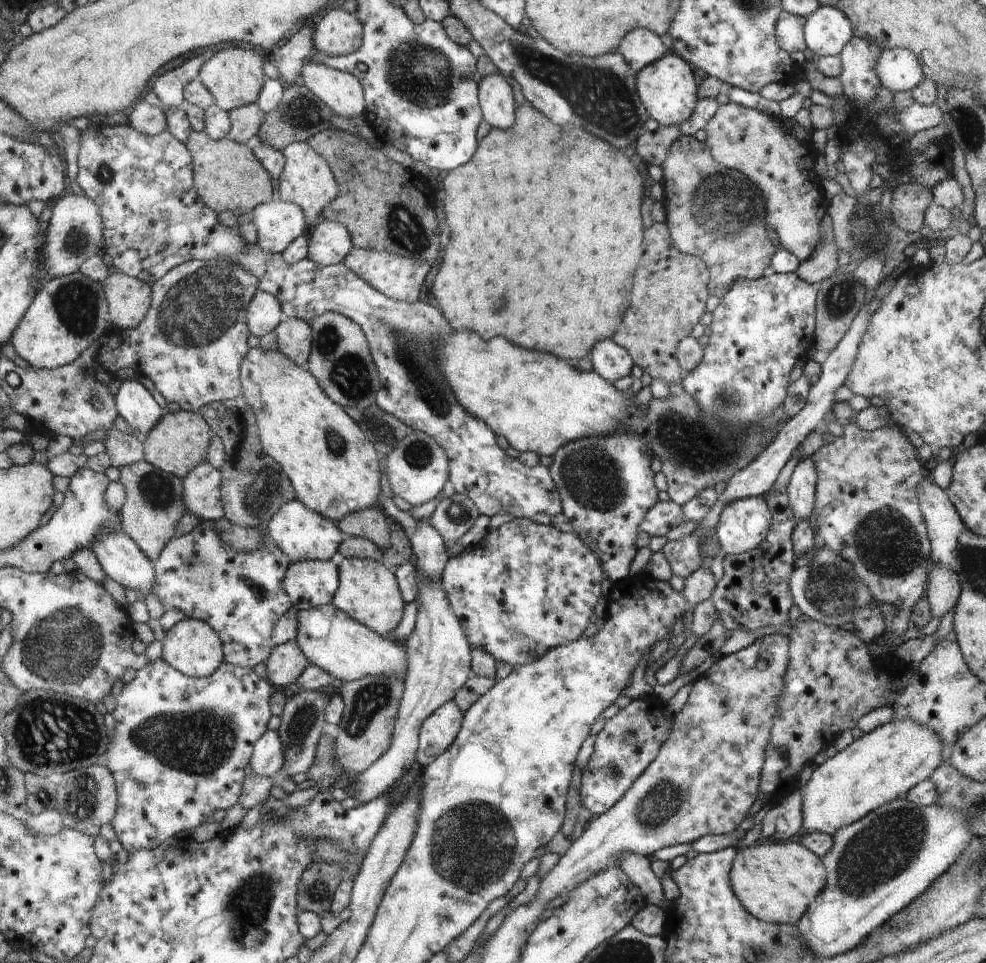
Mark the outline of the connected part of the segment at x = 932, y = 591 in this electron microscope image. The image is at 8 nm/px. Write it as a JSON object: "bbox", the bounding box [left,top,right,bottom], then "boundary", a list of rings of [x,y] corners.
{"bbox":[926,565,961,616],"boundary":[[[935,565],[926,587],[926,596],[933,616],[946,616],[946,613],[956,606],[960,594],[961,586],[957,576],[950,569]]]}

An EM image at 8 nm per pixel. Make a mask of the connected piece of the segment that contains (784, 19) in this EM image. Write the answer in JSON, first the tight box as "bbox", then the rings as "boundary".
{"bbox":[776,10,808,52],"boundary":[[[782,10],[776,26],[777,43],[786,52],[804,52],[808,48],[804,28],[804,17]]]}

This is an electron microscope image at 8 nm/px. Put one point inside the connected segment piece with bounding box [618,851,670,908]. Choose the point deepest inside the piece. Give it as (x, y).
(638, 868)

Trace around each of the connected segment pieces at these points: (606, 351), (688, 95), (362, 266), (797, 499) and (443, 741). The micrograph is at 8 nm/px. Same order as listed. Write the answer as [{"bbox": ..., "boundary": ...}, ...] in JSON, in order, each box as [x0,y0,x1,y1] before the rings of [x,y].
[{"bbox":[590,340,634,384],"boundary":[[[602,340],[590,352],[593,370],[613,384],[634,368],[629,352],[613,340]]]},{"bbox":[637,52,696,126],"boundary":[[[674,52],[666,53],[656,63],[641,68],[637,72],[637,92],[646,108],[649,109],[651,118],[658,122],[659,126],[680,125],[691,118],[696,102],[696,80],[692,74],[692,68],[686,64],[683,57],[678,58]]]},{"bbox":[343,247,432,303],"boundary":[[[352,247],[351,251],[344,258],[343,263],[368,284],[373,285],[387,297],[397,301],[408,301],[416,303],[420,296],[420,288],[426,280],[426,274],[430,272],[432,266],[428,266],[428,261],[411,259],[408,257],[398,256],[391,252],[378,252],[374,249],[365,249]]]},{"bbox":[787,454,817,521],"boundary":[[[804,454],[794,468],[787,485],[789,505],[798,521],[813,521],[816,487],[817,470],[814,461]]]},{"bbox":[416,701,465,767],"boundary":[[[449,701],[437,708],[428,719],[420,732],[420,748],[416,762],[424,767],[433,762],[438,755],[452,746],[461,730],[461,722],[465,713],[454,702]]]}]

